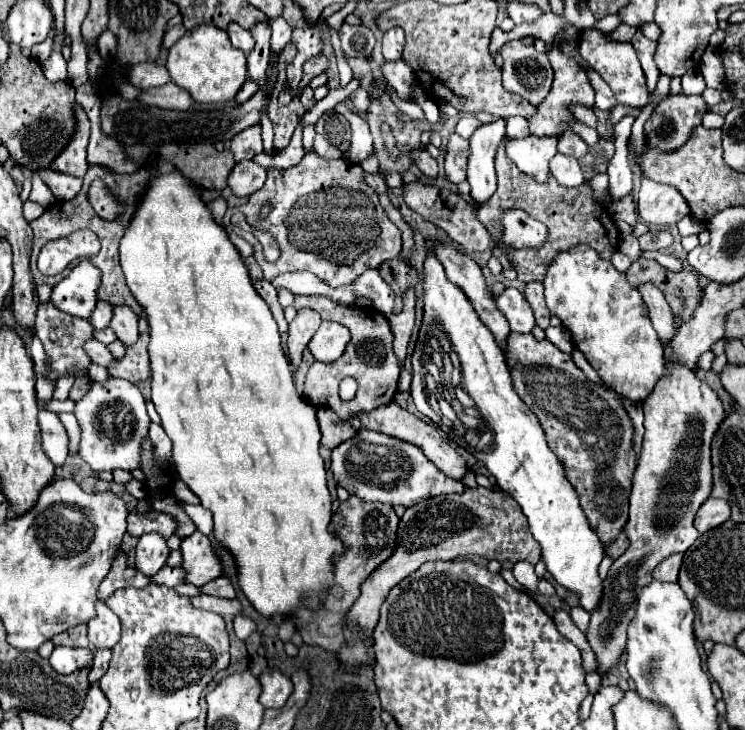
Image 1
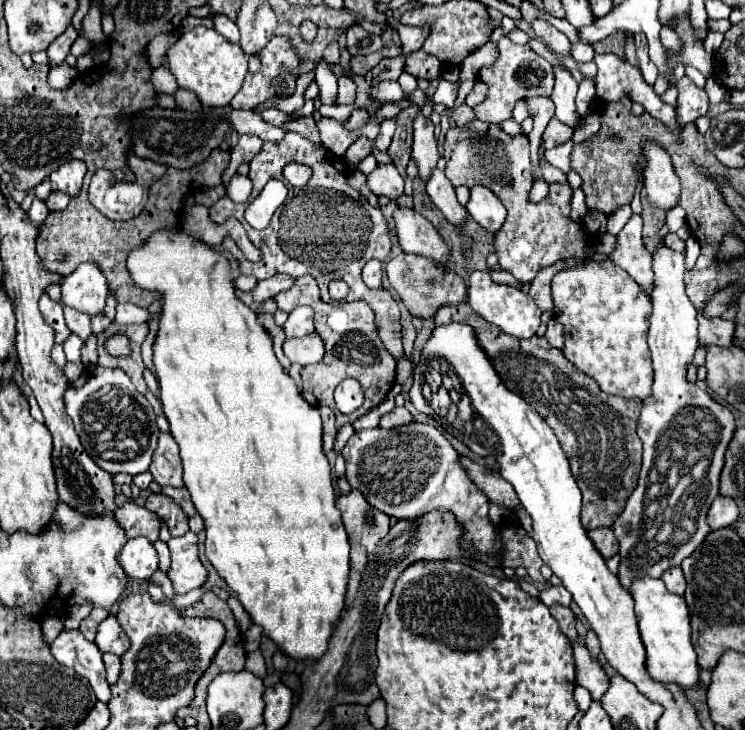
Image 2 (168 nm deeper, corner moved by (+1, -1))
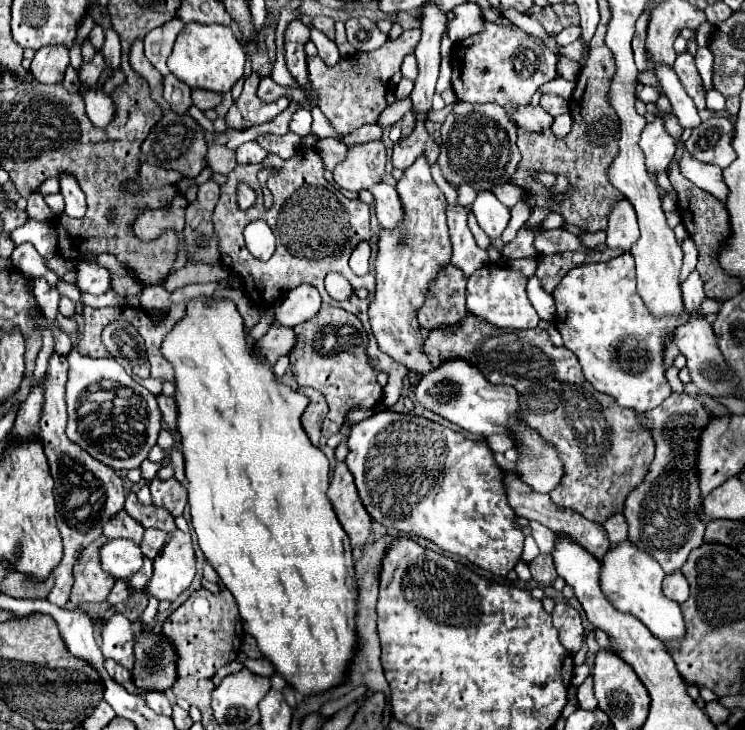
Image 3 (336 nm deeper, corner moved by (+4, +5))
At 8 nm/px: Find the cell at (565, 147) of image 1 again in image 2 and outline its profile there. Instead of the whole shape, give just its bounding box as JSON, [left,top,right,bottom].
[542,118,574,150]

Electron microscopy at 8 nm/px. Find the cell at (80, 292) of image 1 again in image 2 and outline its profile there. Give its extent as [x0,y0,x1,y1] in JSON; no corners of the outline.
[60,262,108,316]

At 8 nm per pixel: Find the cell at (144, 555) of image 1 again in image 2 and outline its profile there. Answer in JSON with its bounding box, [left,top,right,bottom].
[118,538,158,580]

